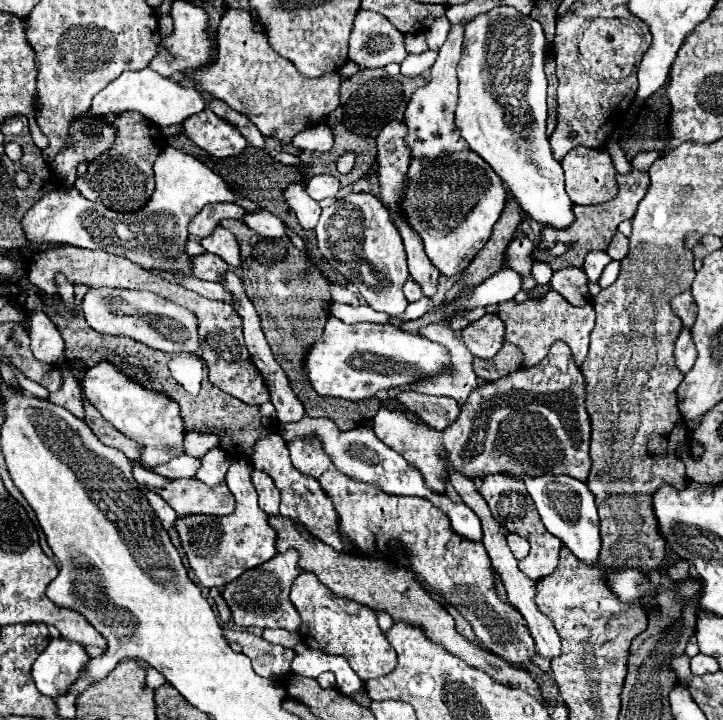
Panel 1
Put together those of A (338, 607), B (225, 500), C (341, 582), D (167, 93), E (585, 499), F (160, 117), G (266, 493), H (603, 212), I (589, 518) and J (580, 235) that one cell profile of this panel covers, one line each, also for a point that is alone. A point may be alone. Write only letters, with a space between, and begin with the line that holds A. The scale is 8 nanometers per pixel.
A
B
C
D F
E I
G
H J

